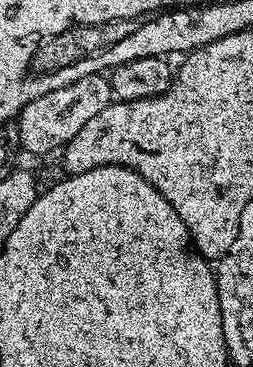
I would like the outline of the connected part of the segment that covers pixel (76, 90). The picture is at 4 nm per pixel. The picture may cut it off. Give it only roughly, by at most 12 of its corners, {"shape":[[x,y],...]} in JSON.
{"shape":[[102,73],[24,105],[19,148],[61,152],[112,102]]}

